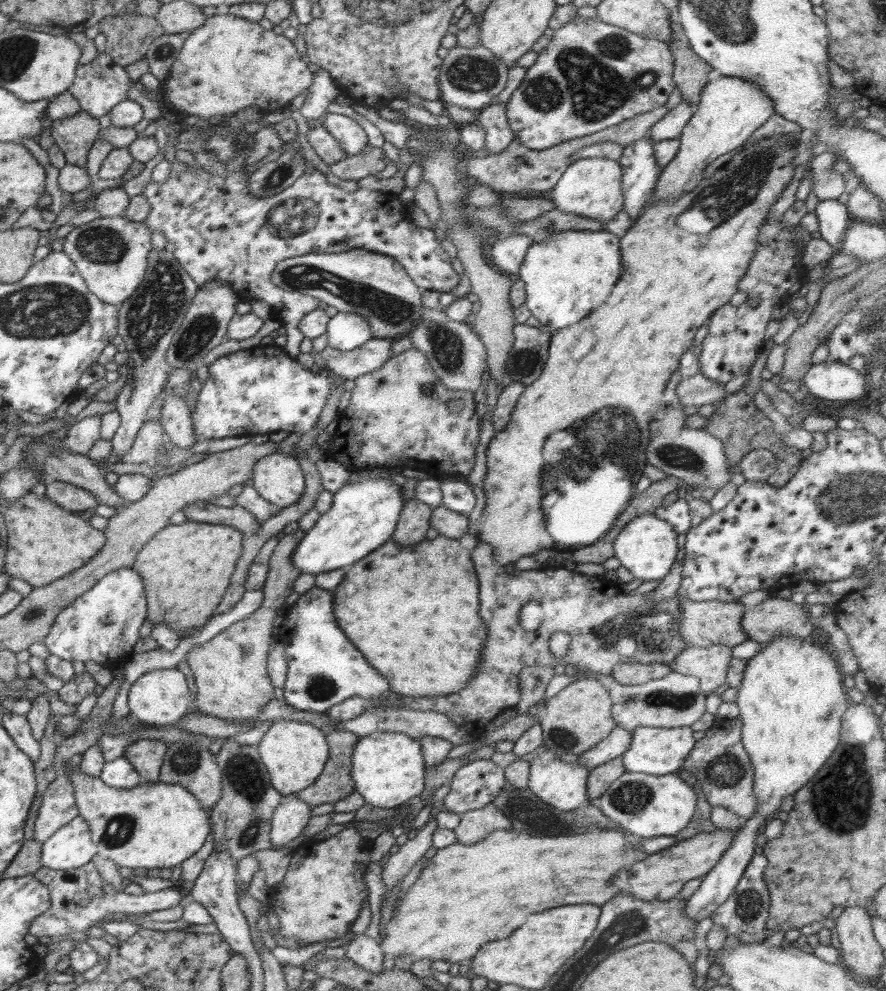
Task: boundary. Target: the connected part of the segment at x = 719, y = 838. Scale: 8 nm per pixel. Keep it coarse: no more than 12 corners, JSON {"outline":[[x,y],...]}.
{"outline":[[737,830],[696,833],[616,872],[610,884],[670,900],[701,878]]}

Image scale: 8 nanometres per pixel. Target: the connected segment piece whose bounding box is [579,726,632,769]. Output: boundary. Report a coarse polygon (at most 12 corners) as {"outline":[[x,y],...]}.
{"outline":[[616,726],[579,755],[591,769],[623,755],[632,732]]}

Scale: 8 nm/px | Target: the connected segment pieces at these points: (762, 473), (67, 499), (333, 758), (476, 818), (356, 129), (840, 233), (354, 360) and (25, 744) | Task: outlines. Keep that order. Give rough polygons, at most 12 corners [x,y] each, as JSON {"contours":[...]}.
{"contours":[[[747,452],[735,470],[764,481],[777,470],[775,454]],[[57,480],[33,491],[64,510],[91,513],[99,504],[91,492]],[[328,729],[325,768],[296,794],[312,808],[354,792],[351,760],[360,737]],[[492,803],[464,812],[453,831],[474,844],[495,830],[512,828]],[[326,112],[322,125],[347,156],[368,145],[351,117]],[[836,199],[815,210],[822,239],[841,254],[851,219]],[[368,339],[349,351],[320,353],[331,372],[355,379],[390,360],[394,339]],[[6,712],[2,726],[33,763],[41,746],[25,716]]]}

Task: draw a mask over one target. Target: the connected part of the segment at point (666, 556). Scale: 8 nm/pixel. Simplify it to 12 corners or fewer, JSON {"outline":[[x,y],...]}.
{"outline":[[654,513],[617,534],[614,554],[635,578],[660,580],[678,556],[677,532]]}

